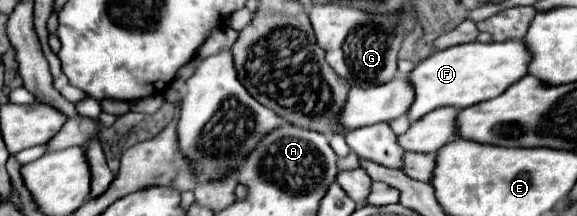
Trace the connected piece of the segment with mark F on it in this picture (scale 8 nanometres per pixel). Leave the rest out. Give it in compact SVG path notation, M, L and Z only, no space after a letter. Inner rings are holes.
M520 40L490 42L490 44L474 42L434 52L428 58L420 60L416 68L406 76L414 88L414 102L406 116L414 122L420 116L442 106L454 106L462 110L482 100L500 96L510 84L526 76L528 62L530 52Z

